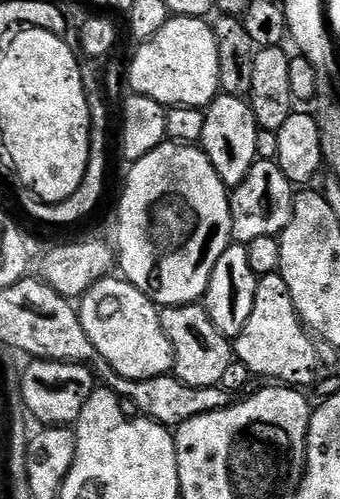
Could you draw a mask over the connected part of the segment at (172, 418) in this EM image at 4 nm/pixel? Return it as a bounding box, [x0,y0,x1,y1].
[105,373,228,429]

